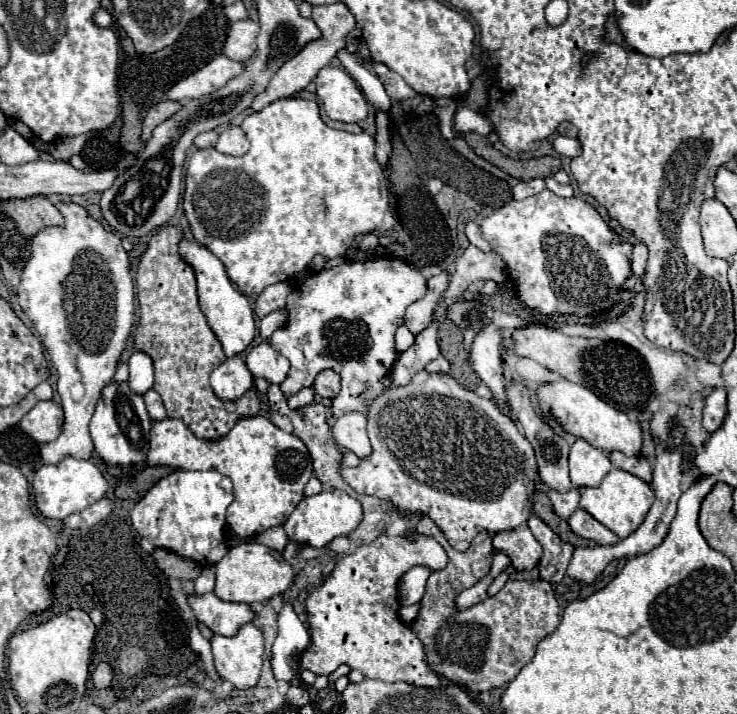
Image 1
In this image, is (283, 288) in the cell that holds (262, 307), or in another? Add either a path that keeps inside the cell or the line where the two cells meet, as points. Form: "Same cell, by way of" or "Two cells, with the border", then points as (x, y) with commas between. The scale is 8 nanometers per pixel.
Same cell, by way of (261, 300)

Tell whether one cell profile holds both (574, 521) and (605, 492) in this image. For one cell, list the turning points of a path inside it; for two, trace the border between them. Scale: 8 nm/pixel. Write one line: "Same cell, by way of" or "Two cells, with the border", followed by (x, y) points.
Two cells, with the border (579, 507), (585, 510), (585, 512), (589, 512), (603, 526), (615, 532), (620, 539)

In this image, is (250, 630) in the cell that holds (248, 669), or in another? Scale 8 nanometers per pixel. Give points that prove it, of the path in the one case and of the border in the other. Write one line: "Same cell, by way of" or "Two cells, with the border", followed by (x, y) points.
Same cell, by way of (247, 664), (246, 647)

